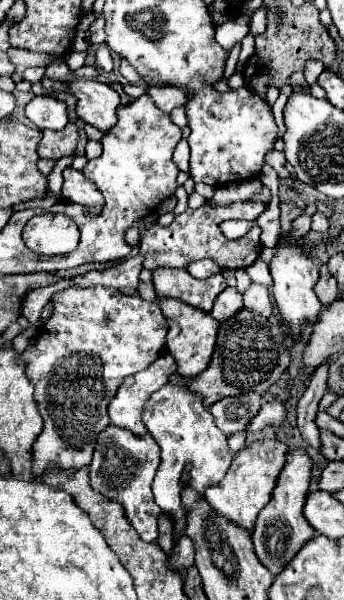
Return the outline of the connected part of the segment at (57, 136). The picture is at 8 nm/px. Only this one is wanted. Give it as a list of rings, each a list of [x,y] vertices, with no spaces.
[[[54,94],[53,97],[62,100],[67,105],[70,123],[62,131],[44,131],[44,137],[38,145],[38,155],[42,159],[60,159],[64,155],[74,155],[78,141],[78,125],[76,125],[77,99],[71,94]]]

